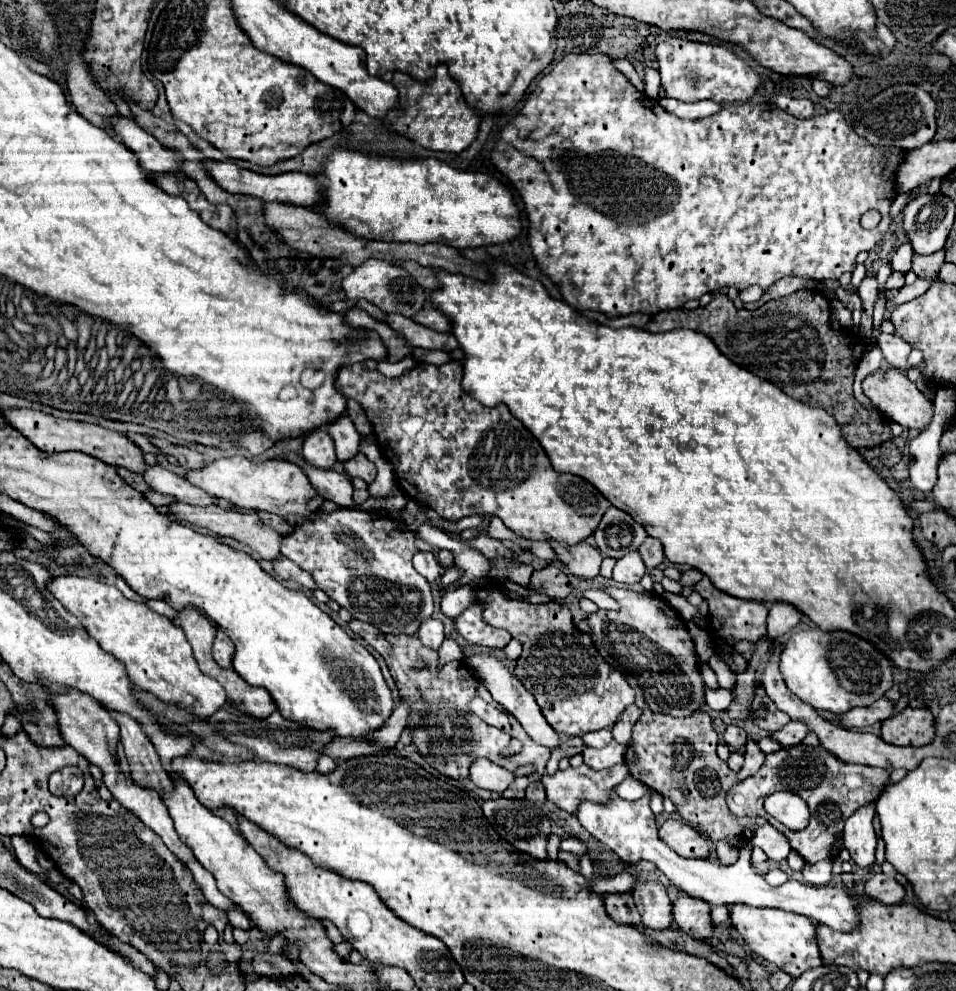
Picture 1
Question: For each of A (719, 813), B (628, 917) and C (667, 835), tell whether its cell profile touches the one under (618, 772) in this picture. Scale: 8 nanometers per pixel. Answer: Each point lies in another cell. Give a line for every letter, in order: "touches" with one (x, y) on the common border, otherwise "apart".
A: touches (627, 768)
B: apart
C: apart

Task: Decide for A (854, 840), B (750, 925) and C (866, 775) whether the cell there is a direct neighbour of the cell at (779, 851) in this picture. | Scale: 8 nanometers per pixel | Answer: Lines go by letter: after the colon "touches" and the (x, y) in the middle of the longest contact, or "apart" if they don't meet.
A: apart
B: apart
C: touches (779, 831)

